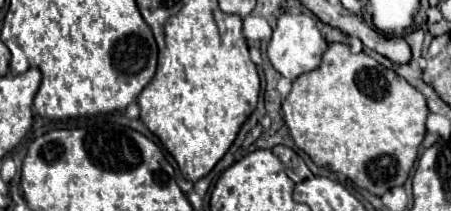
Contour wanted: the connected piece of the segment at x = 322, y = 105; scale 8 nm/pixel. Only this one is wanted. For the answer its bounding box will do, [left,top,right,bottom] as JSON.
[281,43,429,195]

